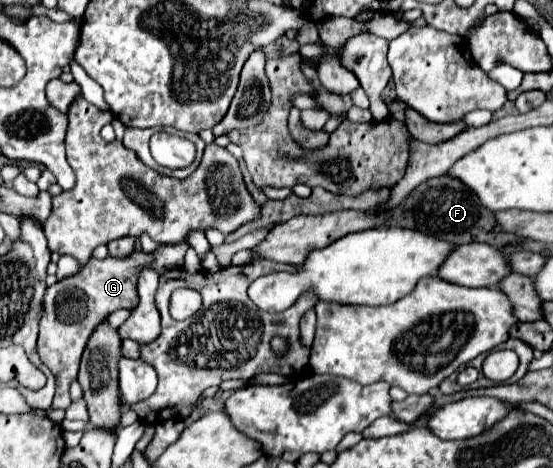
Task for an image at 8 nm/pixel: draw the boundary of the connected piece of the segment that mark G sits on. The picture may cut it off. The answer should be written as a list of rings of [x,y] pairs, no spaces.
[[[187,243],[179,245],[159,245],[155,253],[135,251],[129,257],[107,257],[103,261],[91,259],[85,269],[79,273],[57,281],[53,287],[45,293],[45,311],[39,323],[39,341],[37,341],[37,353],[41,361],[51,369],[51,373],[57,377],[57,391],[53,399],[53,407],[67,409],[69,399],[69,383],[77,377],[79,371],[79,359],[87,345],[89,335],[99,325],[101,319],[111,315],[117,309],[133,309],[139,303],[137,295],[137,275],[139,267],[149,265],[159,275],[165,269],[183,267],[183,255],[189,249]]]

